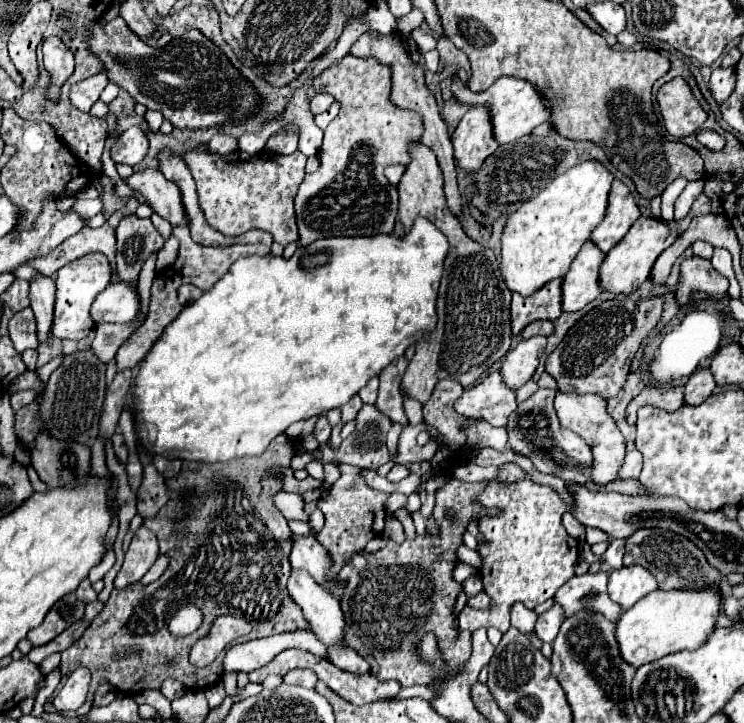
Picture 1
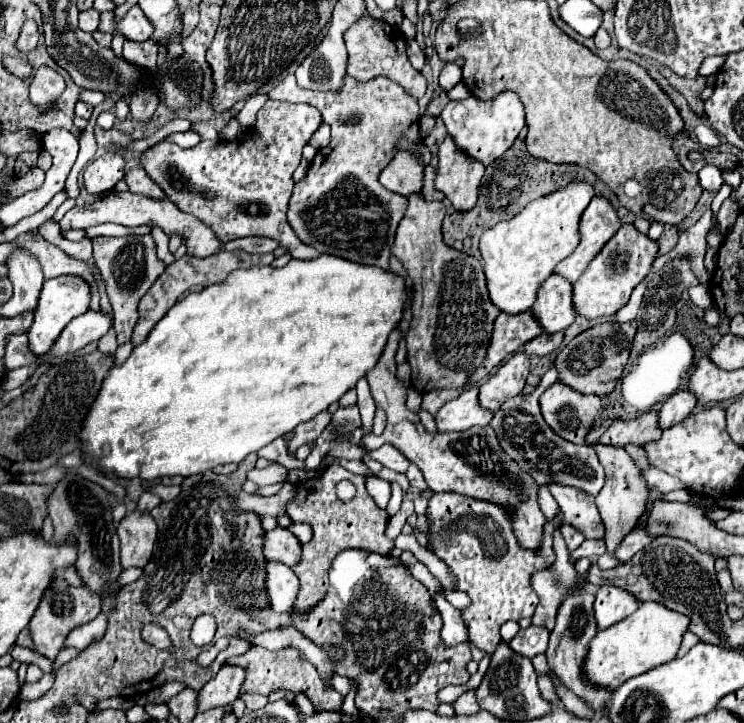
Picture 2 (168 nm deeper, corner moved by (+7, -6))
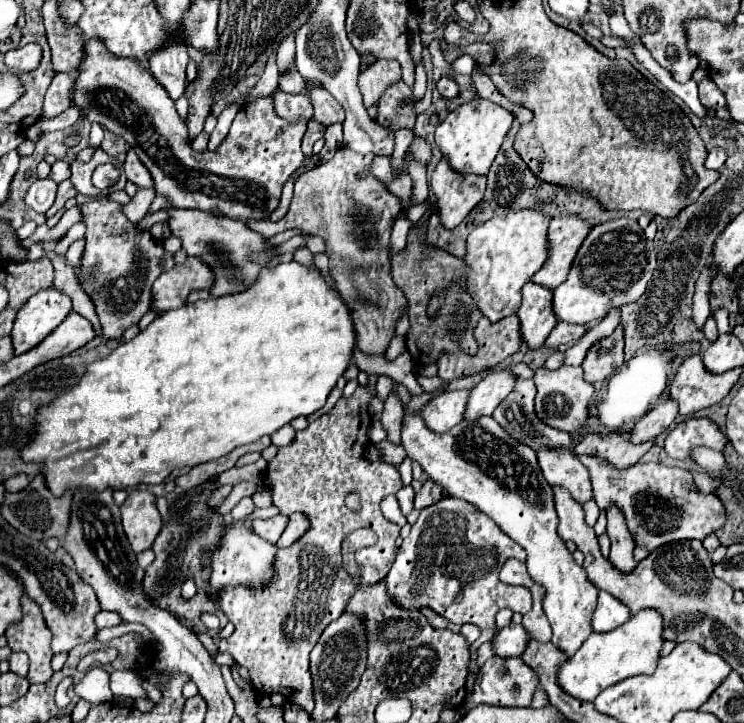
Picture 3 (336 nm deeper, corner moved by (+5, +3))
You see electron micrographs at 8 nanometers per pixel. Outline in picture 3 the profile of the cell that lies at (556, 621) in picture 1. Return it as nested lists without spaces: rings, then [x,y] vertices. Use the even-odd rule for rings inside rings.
[[[509,624],[501,628],[491,642],[491,650],[499,658],[511,658],[511,656],[521,656],[525,646],[527,646],[529,634],[523,630],[519,624]]]

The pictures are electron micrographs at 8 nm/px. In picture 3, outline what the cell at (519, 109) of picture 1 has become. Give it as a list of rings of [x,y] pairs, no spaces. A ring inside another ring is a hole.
[[[475,98],[473,102],[467,102],[453,110],[445,122],[437,126],[435,132],[435,144],[439,146],[441,154],[449,160],[449,166],[459,174],[477,174],[487,176],[491,162],[495,160],[505,134],[509,132],[513,122],[513,114],[505,108],[493,104],[491,100]]]

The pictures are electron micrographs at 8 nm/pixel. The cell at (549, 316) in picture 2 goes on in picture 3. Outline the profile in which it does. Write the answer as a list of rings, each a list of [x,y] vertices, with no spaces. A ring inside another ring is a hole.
[[[533,282],[523,286],[523,302],[517,310],[517,318],[521,324],[521,340],[529,350],[541,348],[547,340],[547,334],[557,324],[551,308],[551,296],[553,292],[549,288],[537,286]]]

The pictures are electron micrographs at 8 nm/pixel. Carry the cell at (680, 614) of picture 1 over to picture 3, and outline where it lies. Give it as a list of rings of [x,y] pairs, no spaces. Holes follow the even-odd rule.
[[[641,610],[635,618],[611,632],[593,632],[569,660],[557,666],[557,684],[569,696],[583,702],[593,702],[597,694],[601,694],[607,686],[621,682],[623,678],[631,678],[635,674],[653,674],[657,668],[659,650],[663,646],[661,632],[663,618],[655,610]]]

